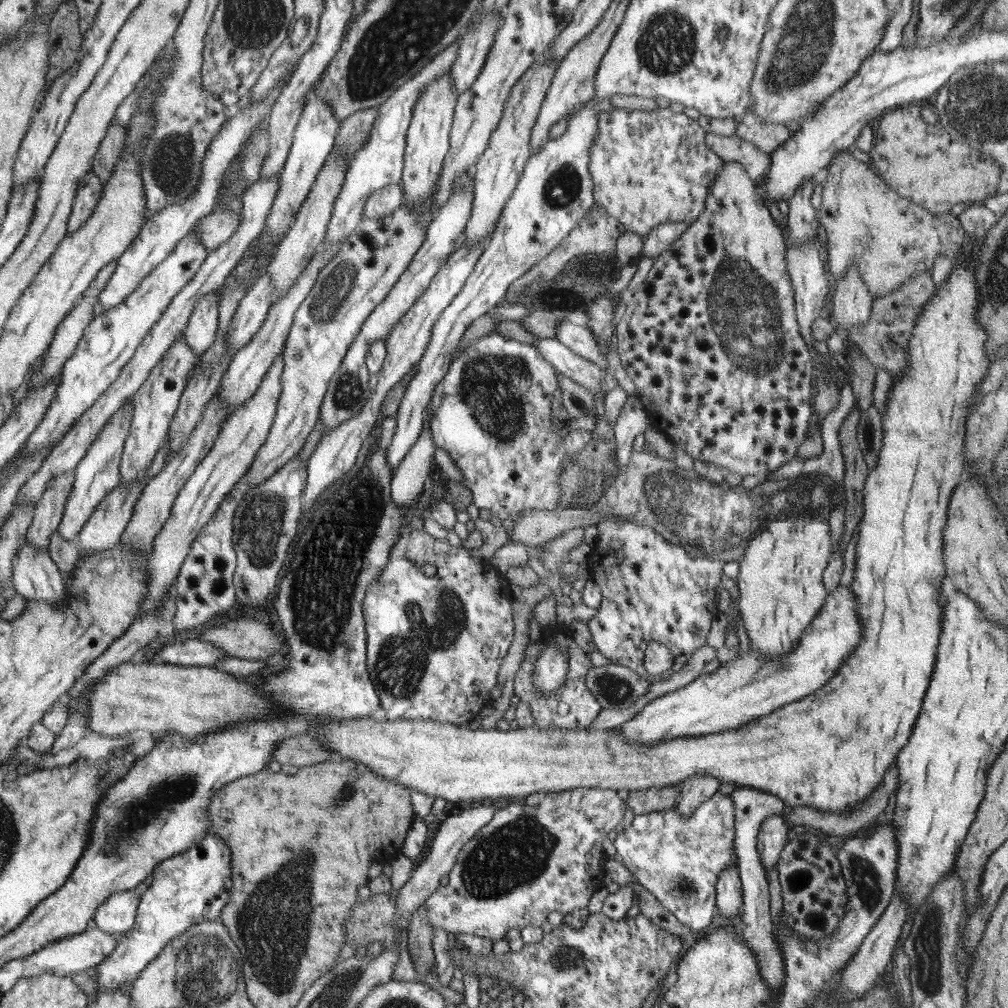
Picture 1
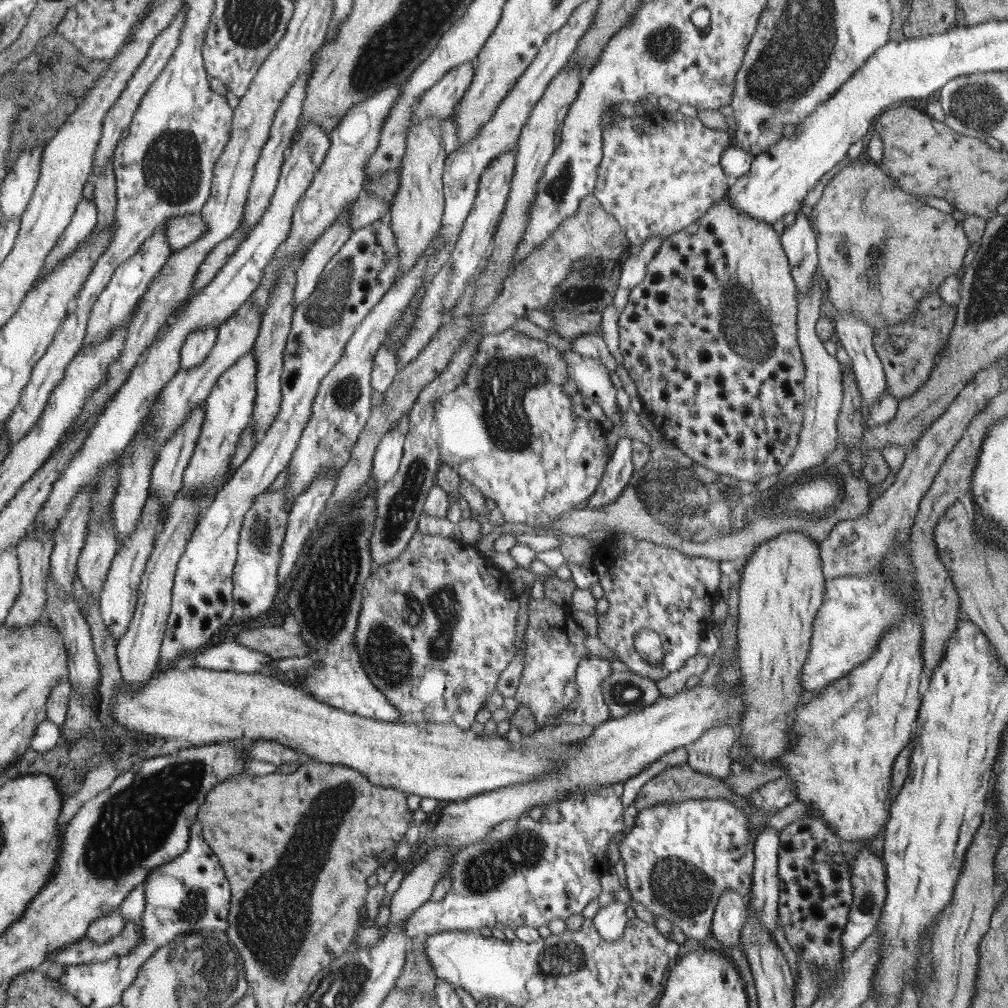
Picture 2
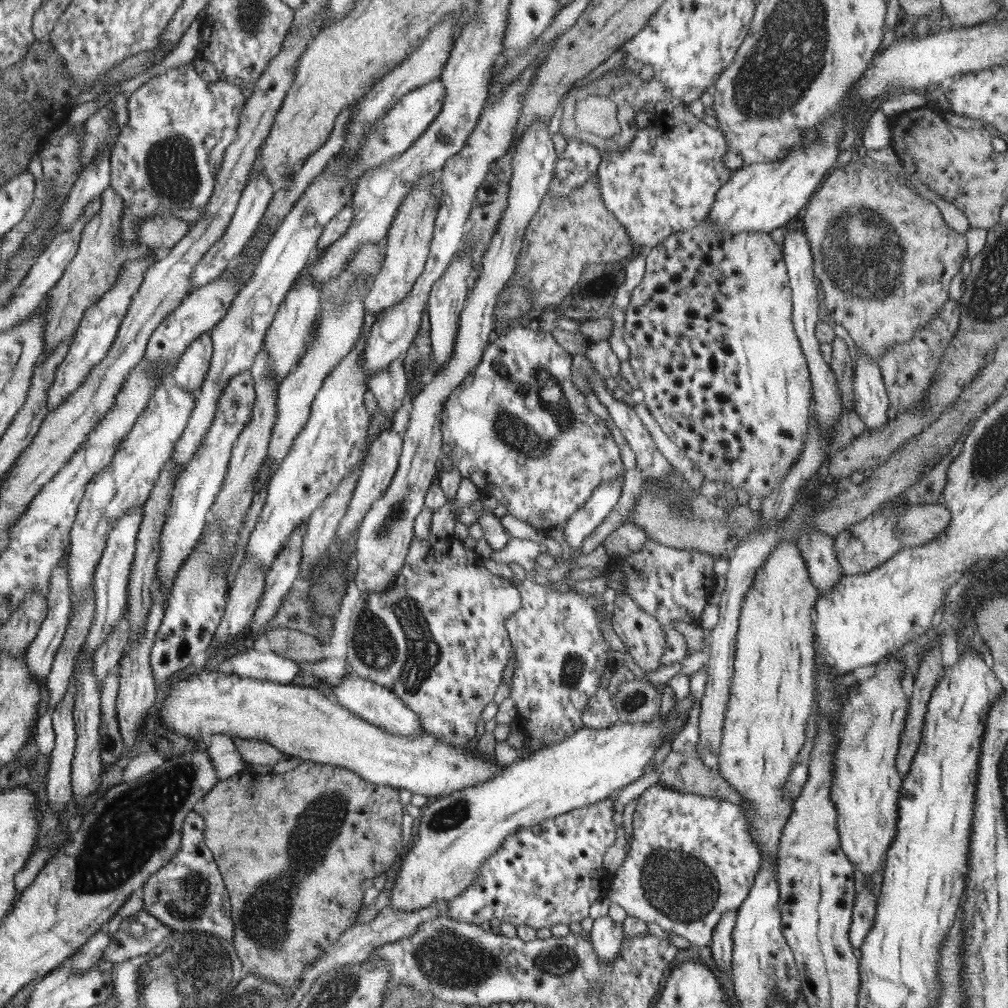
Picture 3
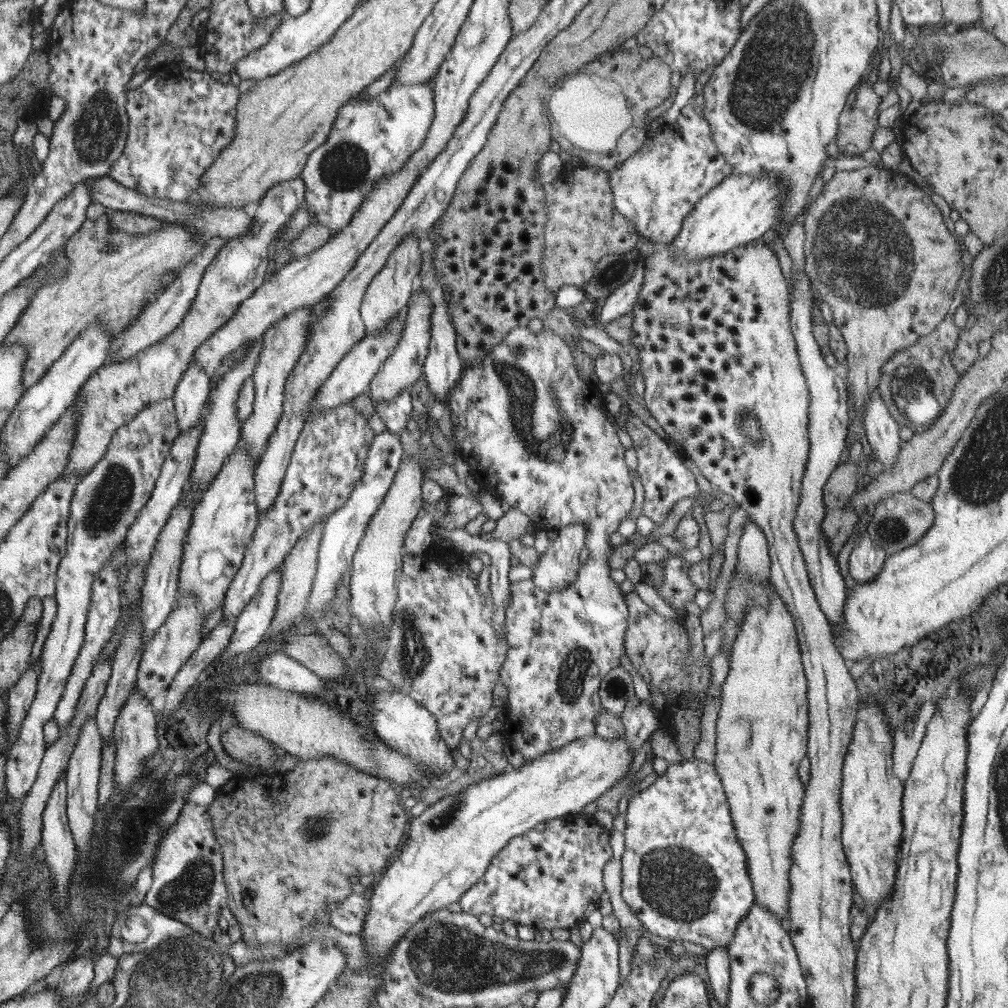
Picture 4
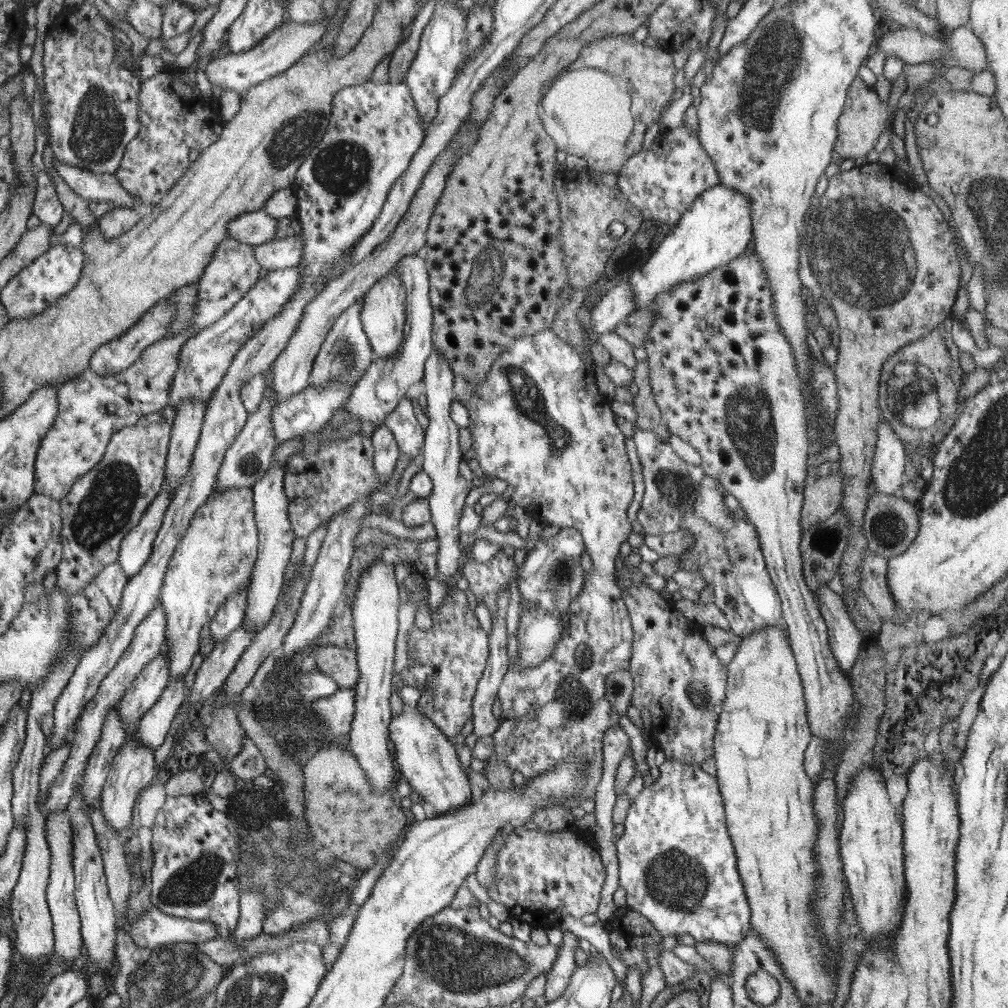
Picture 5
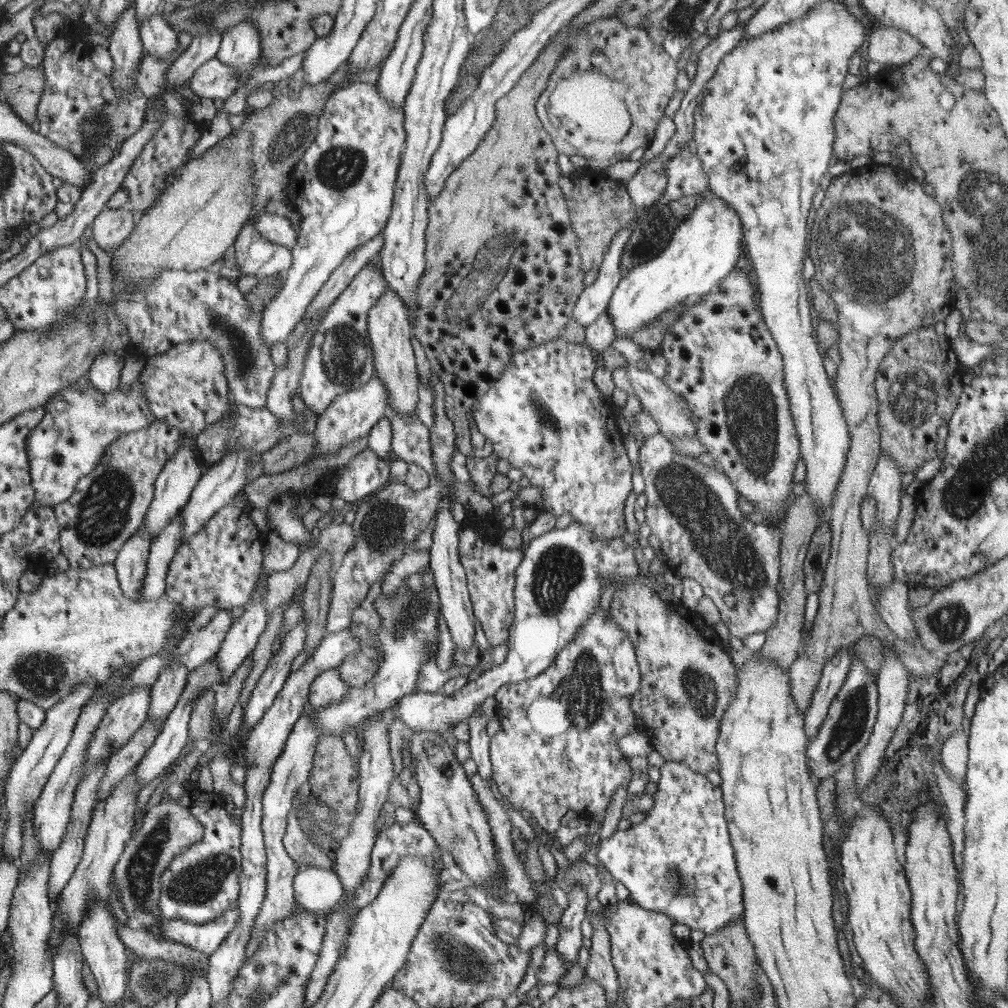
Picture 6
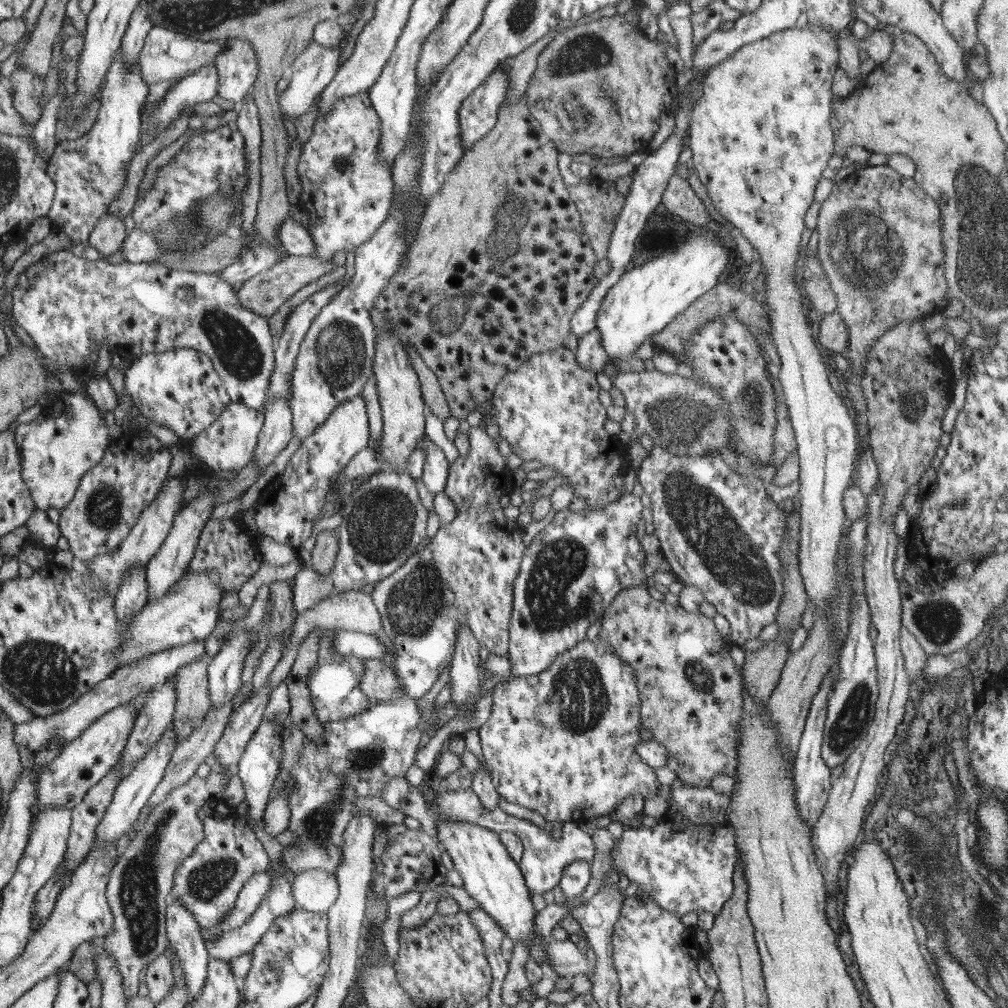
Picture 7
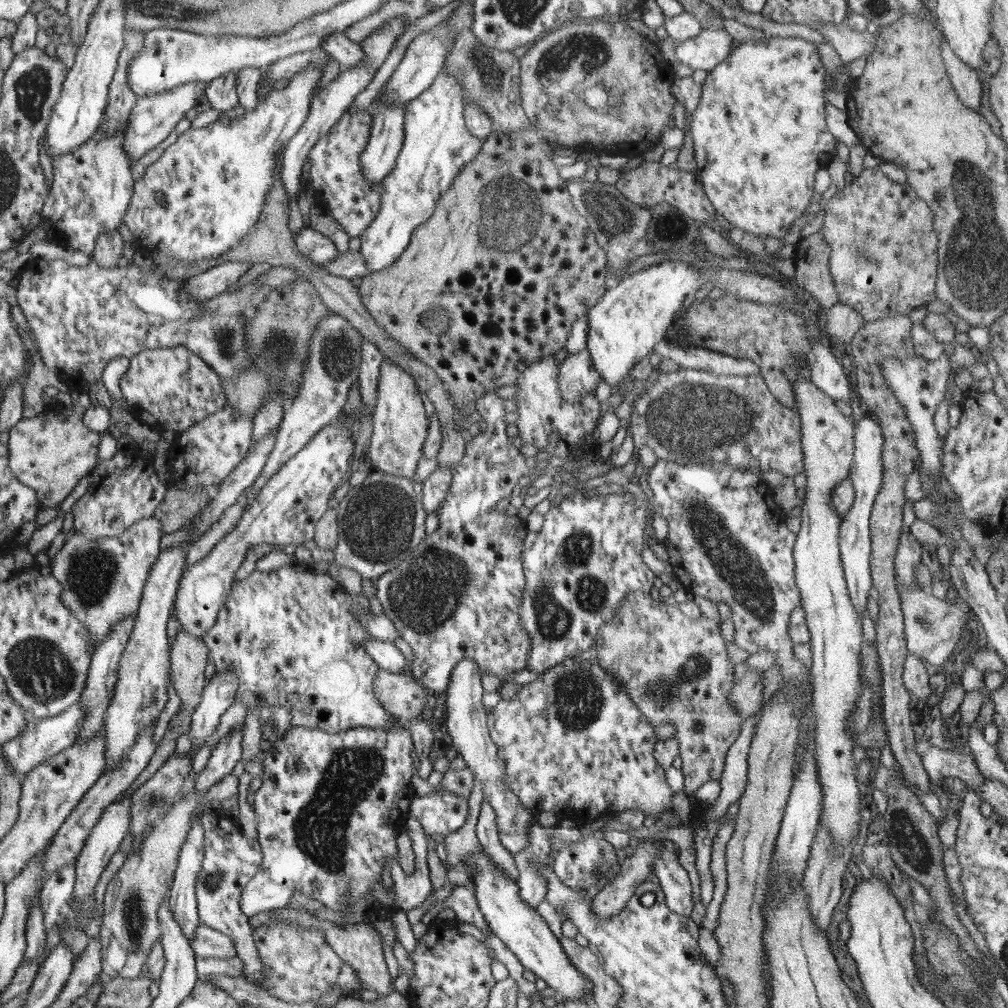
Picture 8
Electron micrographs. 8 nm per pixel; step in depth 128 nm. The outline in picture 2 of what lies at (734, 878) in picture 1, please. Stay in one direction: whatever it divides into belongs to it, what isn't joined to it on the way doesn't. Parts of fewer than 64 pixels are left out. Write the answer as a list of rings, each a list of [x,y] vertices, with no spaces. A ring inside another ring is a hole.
[[[725,890],[714,914],[711,932],[722,948],[742,948],[741,930],[749,916],[746,898],[733,890]]]

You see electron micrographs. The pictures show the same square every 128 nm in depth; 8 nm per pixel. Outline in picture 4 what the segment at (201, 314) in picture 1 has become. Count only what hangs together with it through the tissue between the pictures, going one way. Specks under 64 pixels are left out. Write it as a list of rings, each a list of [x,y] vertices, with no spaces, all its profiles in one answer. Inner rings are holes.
[[[191,360],[191,365],[181,377],[179,386],[175,389],[175,396],[172,398],[175,410],[178,412],[179,429],[182,432],[187,432],[199,423],[210,390],[210,377],[206,376],[200,365]]]

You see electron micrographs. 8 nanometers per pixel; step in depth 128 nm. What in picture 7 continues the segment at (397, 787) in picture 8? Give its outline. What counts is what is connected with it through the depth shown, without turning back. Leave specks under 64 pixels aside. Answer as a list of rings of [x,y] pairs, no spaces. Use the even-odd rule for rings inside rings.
[[[405,696],[377,703],[366,713],[325,723],[323,744],[311,741],[300,727],[286,725],[281,734],[282,768],[268,801],[272,801],[285,786],[295,784],[295,793],[289,796],[287,807],[291,812],[289,828],[298,837],[298,844],[296,848],[288,846],[282,850],[282,862],[273,866],[275,872],[300,874],[319,868],[330,874],[337,873],[343,860],[343,835],[358,813],[354,802],[366,796],[380,797],[393,778],[405,778],[408,768],[415,764],[418,742],[433,726],[430,718],[422,732],[419,722],[418,699]],[[266,871],[252,876],[243,886],[243,890],[239,893],[238,900],[235,902],[235,908],[225,916],[225,920],[219,922],[218,926],[201,927],[204,942],[210,939],[215,941],[220,933],[238,928],[248,921],[255,914],[261,902],[264,901],[265,896],[271,890],[271,886],[273,886],[273,880]]]

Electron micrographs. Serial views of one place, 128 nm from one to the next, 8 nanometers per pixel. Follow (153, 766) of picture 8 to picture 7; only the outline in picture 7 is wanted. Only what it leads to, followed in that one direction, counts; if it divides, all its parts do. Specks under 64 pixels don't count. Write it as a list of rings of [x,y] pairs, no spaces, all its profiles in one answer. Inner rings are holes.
[[[206,658],[194,659],[182,665],[174,674],[176,688],[176,712],[171,728],[179,743],[190,737],[206,720],[212,707],[210,684],[207,682]]]

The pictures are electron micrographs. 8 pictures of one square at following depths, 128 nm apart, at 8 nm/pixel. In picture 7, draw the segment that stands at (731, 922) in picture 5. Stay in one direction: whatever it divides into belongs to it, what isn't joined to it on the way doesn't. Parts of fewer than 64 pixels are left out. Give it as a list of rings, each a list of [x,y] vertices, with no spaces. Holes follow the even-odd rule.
[[[677,774],[671,785],[672,797],[666,800],[668,810],[654,827],[625,829],[619,840],[613,842],[611,854],[611,870],[624,874],[630,882],[636,882],[642,894],[649,896],[666,910],[684,916],[688,912],[699,914],[701,910],[717,915],[724,904],[731,900],[734,893],[735,862],[738,858],[735,831],[727,818],[730,808],[729,794],[718,793],[710,785],[704,788],[691,786]],[[455,786],[444,794],[437,793],[436,798],[430,802],[432,812],[436,814],[439,820],[459,820],[460,822],[469,822],[470,824],[479,824],[488,830],[492,830],[499,835],[504,831],[512,831],[520,838],[523,843],[523,855],[521,856],[519,867],[522,870],[523,877],[526,879],[526,885],[533,894],[543,895],[548,890],[553,890],[561,879],[562,869],[572,861],[587,860],[592,863],[596,848],[592,843],[591,836],[586,833],[578,823],[574,821],[565,822],[562,826],[562,836],[560,840],[548,838],[546,830],[534,825],[531,821],[518,819],[508,815],[499,806],[488,810],[482,806],[478,795],[471,789],[461,789]]]

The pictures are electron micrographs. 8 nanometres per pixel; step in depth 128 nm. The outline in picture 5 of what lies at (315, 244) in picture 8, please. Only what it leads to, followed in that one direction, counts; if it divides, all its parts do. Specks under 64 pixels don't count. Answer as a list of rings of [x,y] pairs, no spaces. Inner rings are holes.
[[[264,209],[245,213],[240,218],[228,223],[229,237],[239,240],[240,243],[261,245],[279,238],[277,233],[279,220],[274,220]]]

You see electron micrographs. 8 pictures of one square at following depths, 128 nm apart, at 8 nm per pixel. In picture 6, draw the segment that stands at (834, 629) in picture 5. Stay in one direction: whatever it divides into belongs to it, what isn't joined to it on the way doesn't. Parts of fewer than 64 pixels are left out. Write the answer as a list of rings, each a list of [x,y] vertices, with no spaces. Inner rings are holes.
[[[853,646],[844,647],[823,668],[817,690],[813,694],[810,707],[804,715],[804,732],[807,736],[807,742],[812,742],[818,734],[821,724],[827,717],[832,700],[834,700],[846,680],[851,663],[849,652],[852,649]]]

